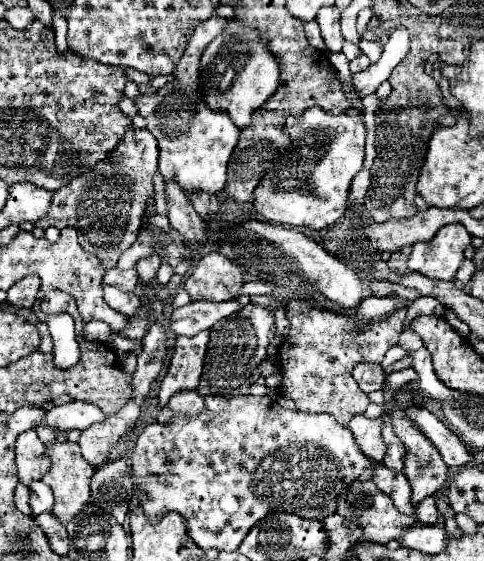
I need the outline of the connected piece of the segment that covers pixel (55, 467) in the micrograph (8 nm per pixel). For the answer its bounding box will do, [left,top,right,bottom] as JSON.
[42,442,94,524]

